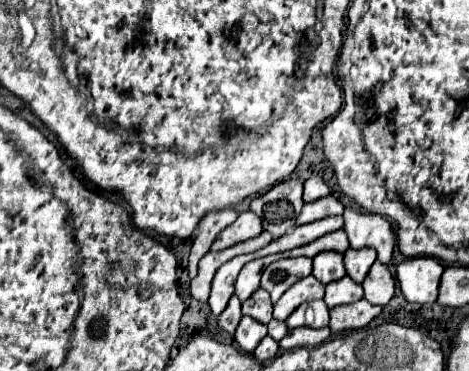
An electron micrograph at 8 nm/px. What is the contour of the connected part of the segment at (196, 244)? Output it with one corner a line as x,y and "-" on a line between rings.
231,208
221,210
219,214
207,214
207,218
203,218
203,222
199,224
197,238
193,240
191,254
189,254
187,272
189,272
191,278
197,276
197,264
199,264
199,260
209,252
213,240
219,236
221,230
225,230
231,222
235,222
235,218
237,218
237,212
233,212

